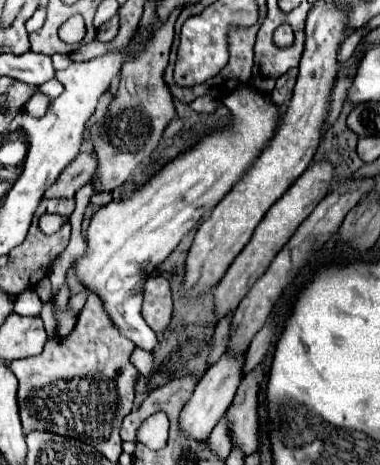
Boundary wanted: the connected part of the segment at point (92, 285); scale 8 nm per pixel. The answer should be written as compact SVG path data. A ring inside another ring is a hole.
M251 84L237 86L237 90L233 90L223 100L223 104L229 108L229 114L231 114L231 122L225 128L203 136L191 150L167 162L143 186L133 190L131 196L121 200L111 200L91 216L87 236L85 236L87 252L75 260L77 278L81 280L83 288L89 294L97 294L101 298L103 308L109 320L113 322L113 326L119 330L119 334L129 338L135 346L149 352L153 350L153 346L157 346L157 336L141 316L145 280L153 276L155 268L177 248L183 236L189 230L193 230L199 224L199 220L223 200L223 196L233 188L233 184L241 178L241 174L255 162L255 158L261 154L261 150L267 146L267 142L273 138L279 126L277 122L279 106L273 104L269 96L263 96L259 90L255 90Z

